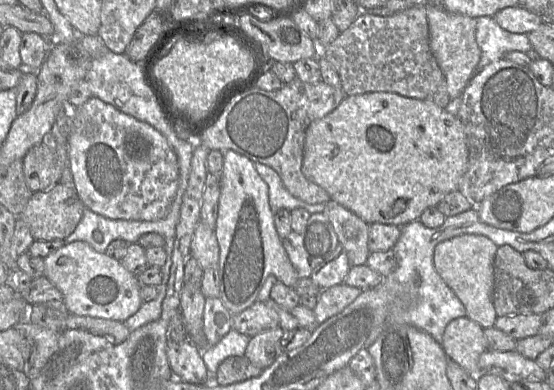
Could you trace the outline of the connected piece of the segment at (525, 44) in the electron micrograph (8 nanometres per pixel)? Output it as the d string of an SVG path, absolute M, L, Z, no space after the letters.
M491 16L475 19L476 41L481 49L477 71L492 62L503 59L511 51L527 53L533 48L526 33L512 33L504 30Z

